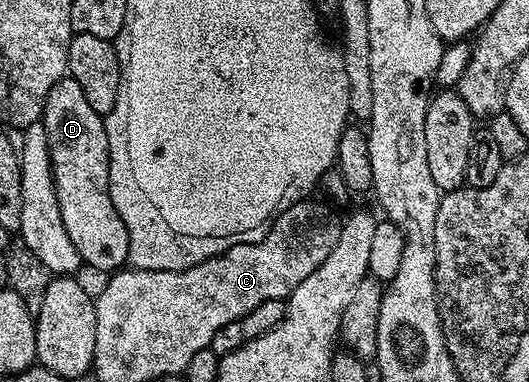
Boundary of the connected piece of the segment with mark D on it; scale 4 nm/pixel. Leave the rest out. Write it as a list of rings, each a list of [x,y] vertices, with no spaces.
[[[69,74],[58,80],[49,90],[43,107],[41,121],[47,135],[47,152],[51,155],[51,173],[55,179],[57,202],[61,206],[61,222],[65,222],[65,231],[84,265],[96,268],[99,272],[114,273],[128,263],[129,235],[125,223],[121,222],[109,192],[109,146],[107,145],[107,125],[104,117],[89,106],[81,86]]]

